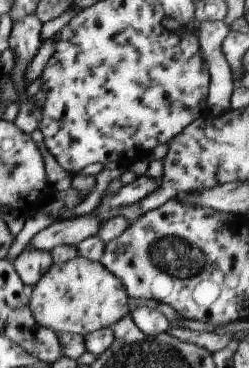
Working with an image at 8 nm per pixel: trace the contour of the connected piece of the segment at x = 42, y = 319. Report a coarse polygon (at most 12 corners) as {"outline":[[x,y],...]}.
{"outline":[[100,261],[53,263],[32,286],[37,325],[88,336],[129,314]]}

